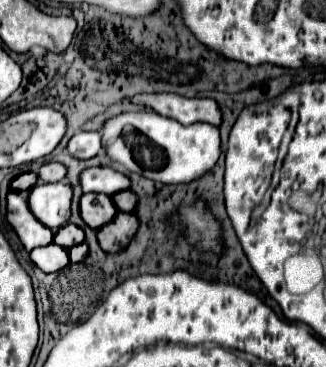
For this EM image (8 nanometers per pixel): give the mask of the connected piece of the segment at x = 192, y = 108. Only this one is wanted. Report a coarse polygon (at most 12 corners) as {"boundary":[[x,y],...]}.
{"boundary":[[139,94],[135,104],[173,118],[183,126],[221,124],[211,98]]}

